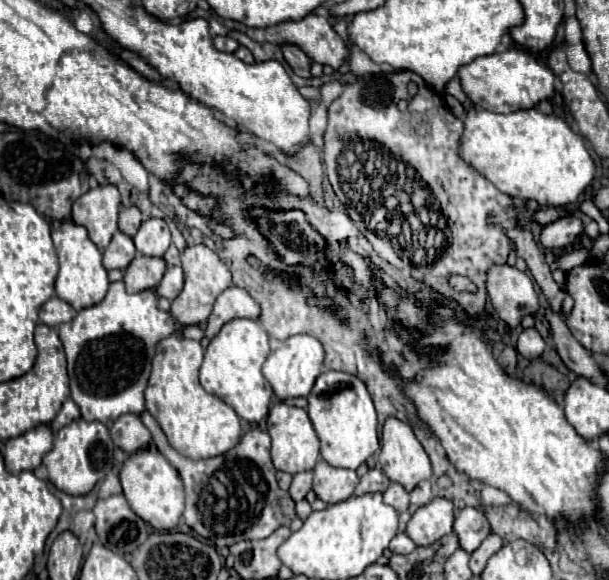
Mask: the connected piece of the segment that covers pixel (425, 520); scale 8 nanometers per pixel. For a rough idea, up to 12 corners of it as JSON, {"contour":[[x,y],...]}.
{"contour":[[434,498],[418,508],[406,534],[430,546],[452,530],[454,504]]}

